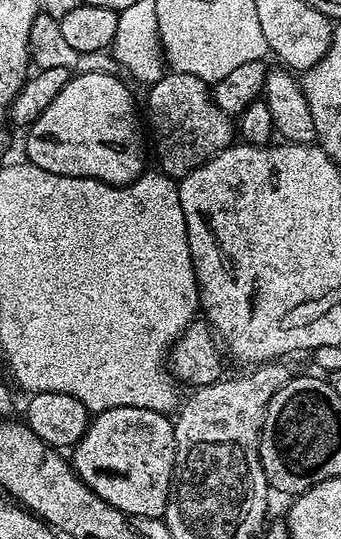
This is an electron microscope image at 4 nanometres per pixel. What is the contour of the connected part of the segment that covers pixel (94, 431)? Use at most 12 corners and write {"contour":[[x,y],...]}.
{"contour":[[150,409],[91,416],[70,451],[114,509],[161,518],[173,420]]}

